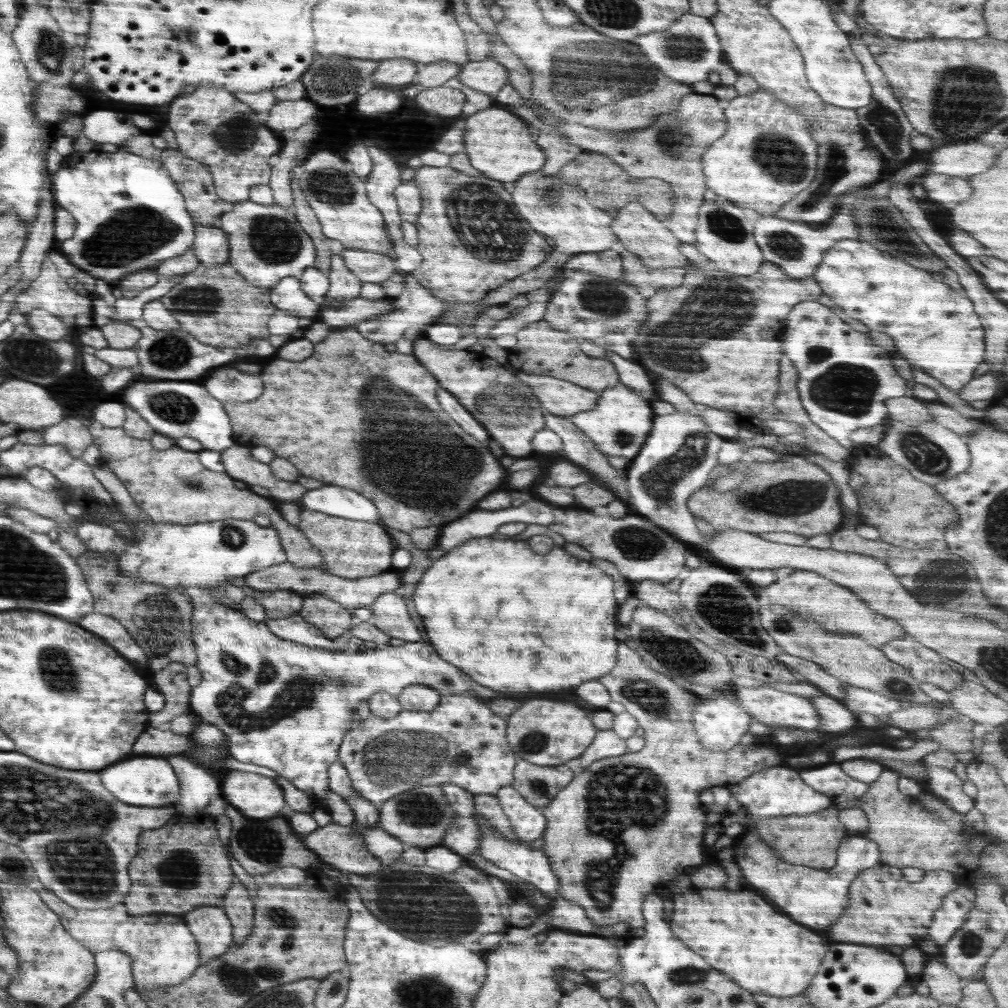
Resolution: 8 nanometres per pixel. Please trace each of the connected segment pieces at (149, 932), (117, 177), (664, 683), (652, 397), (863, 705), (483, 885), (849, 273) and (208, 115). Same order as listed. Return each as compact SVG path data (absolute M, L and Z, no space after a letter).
M166 913L128 917L115 925L114 944L130 956L133 989L138 994L151 992L157 986L174 986L184 982L200 965L198 943L182 916Z
M101 148L89 152L73 151L63 159L62 166L52 177L55 204L66 208L78 222L74 236L57 246L62 246L60 251L63 254L76 258L70 260L72 264L94 278L102 278L106 282L122 280L132 272L152 266L156 268L162 261L184 254L194 244L195 218L187 211L174 177L170 178L158 157L144 158L124 148L119 148L117 153L107 153Z
M625 642L618 646L617 652L618 662L616 662L614 670L610 674L602 676L600 682L606 686L612 702L620 702L626 708L626 712L634 715L639 727L645 732L643 736L645 738L645 746L638 752L626 752L623 755L600 759L598 762L594 762L594 764L590 763L583 772L576 774L568 785L558 791L556 797L552 802L548 803L548 806L540 809L542 816L546 817L546 821L548 821L546 830L544 830L544 836L542 836L544 846L542 846L541 851L550 859L550 869L554 870L554 875L558 877L558 894L561 895L562 899L576 902L576 904L580 904L584 908L595 926L595 930L592 932L596 932L600 938L616 938L616 940L618 938L627 938L627 934L625 936L608 935L605 931L606 927L618 924L618 922L625 923L630 929L643 927L645 920L643 919L642 906L646 896L654 894L658 888L666 888L664 884L668 884L670 880L676 879L676 877L684 874L684 872L690 872L688 868L701 867L700 864L704 862L702 840L704 840L704 830L706 830L706 812L704 812L704 808L702 808L702 804L698 800L698 794L704 788L734 785L756 771L766 770L766 768L776 766L776 764L780 764L782 760L785 760L778 750L755 743L744 746L736 744L728 752L708 752L708 750L700 748L700 742L696 738L695 730L692 730L692 714L694 714L696 706L698 706L698 700L692 696L692 692L686 692L684 688L680 688L682 685L677 680L668 677L664 678L662 674L654 672L654 669L650 670L650 667L640 658L635 649L629 648Z
M606 350L606 356L604 358L614 364L619 376L622 376L622 384L626 384L628 390L638 392L650 404L658 400L656 388L652 386L650 378L646 376L646 370L642 366L638 366L638 364L634 364L630 360L622 360L618 354L608 352L608 350Z
M850 684L843 686L843 698L840 700L844 700L844 706L856 715L868 713L878 717L890 715L901 709L899 700L889 699L873 690L858 688Z
M402 860L382 865L380 870L370 875L348 874L349 885L360 893L364 906L379 921L405 938L436 944L476 942L480 936L500 932L504 928L501 904L488 878L482 870L466 863L455 872L442 873L427 865L412 866Z
M840 240L824 254L814 278L850 318L892 336L908 362L926 370L952 392L960 392L974 378L974 370L984 360L985 338L968 298L936 282L924 270L914 270L860 240Z
M199 86L192 93L182 94L170 102L168 110L168 129L175 132L177 149L185 157L205 164L215 176L215 193L227 203L248 200L248 191L257 184L269 184L271 166L268 160L272 154L279 154L283 137L270 130L258 119L252 110L229 90Z

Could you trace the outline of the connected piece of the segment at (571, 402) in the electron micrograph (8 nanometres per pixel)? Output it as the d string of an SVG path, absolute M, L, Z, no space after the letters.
M518 370L512 372L516 372L514 377L518 381L532 389L534 397L548 413L561 417L571 417L573 414L593 409L602 394L547 374Z

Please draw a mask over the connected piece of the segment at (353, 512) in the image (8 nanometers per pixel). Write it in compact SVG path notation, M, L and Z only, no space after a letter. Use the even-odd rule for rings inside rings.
M322 486L310 490L302 498L306 509L314 509L329 515L344 517L350 520L378 522L376 506L360 496L359 492L340 486Z

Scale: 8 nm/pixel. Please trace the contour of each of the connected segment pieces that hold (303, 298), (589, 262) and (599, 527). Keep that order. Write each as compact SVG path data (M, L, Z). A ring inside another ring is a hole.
M286 277L278 281L270 293L270 300L280 310L294 310L298 316L314 318L318 310L318 300L310 298L302 289L299 278Z
M614 250L606 252L581 253L572 255L564 264L565 269L590 272L606 278L620 278L620 256Z
M566 510L565 520L561 524L552 524L550 528L567 542L583 546L594 558L614 563L633 583L644 579L667 583L678 578L684 568L684 544L676 542L672 534L640 514L632 516L629 513L624 518L614 518L600 510Z

